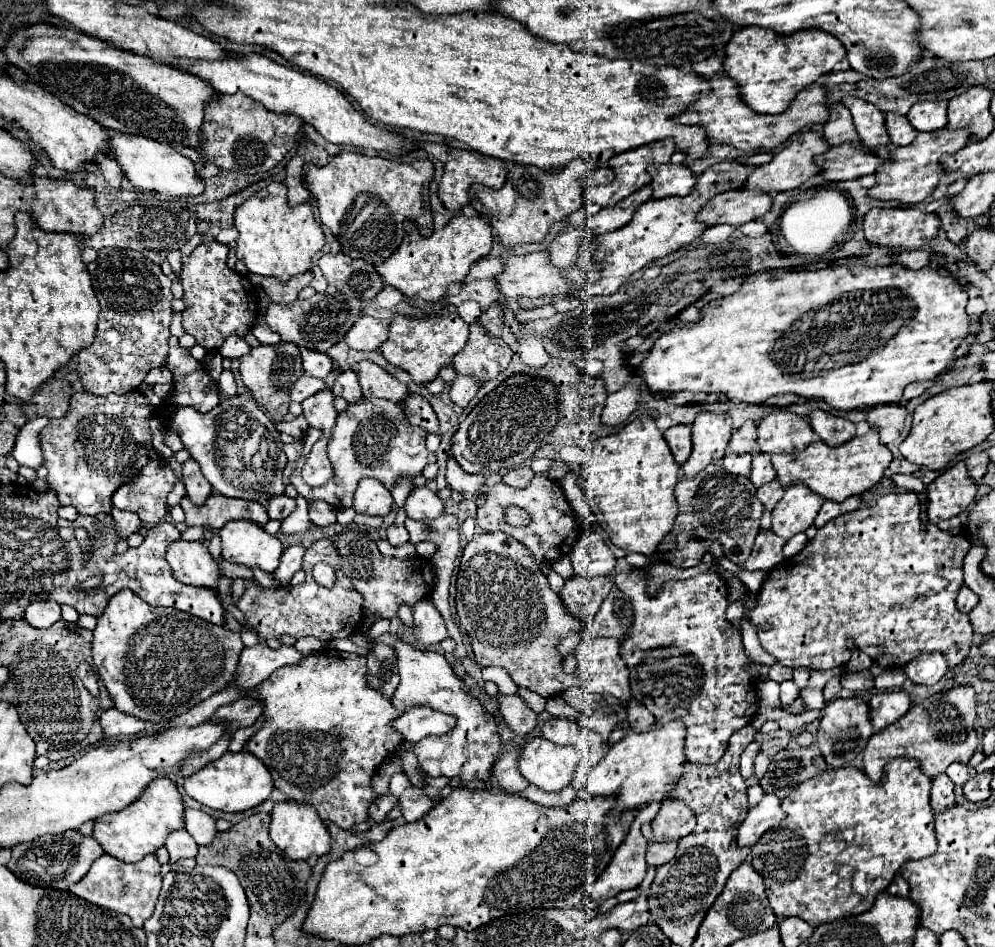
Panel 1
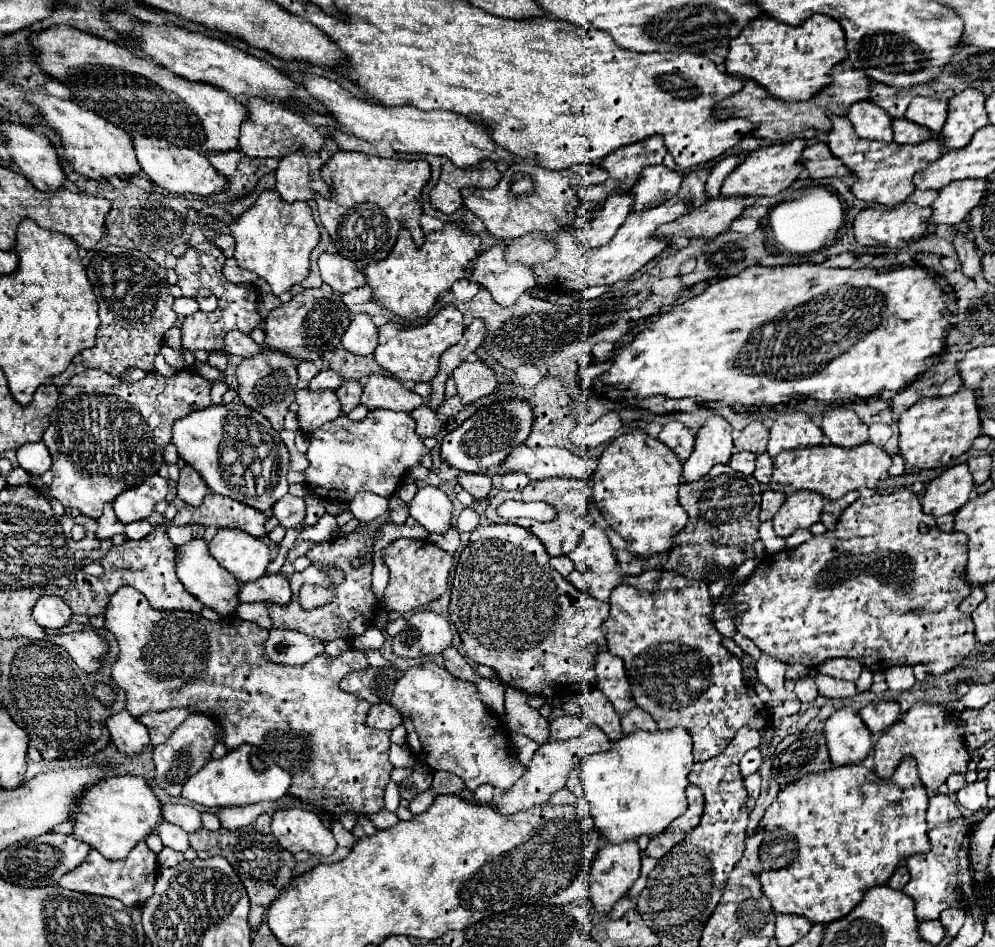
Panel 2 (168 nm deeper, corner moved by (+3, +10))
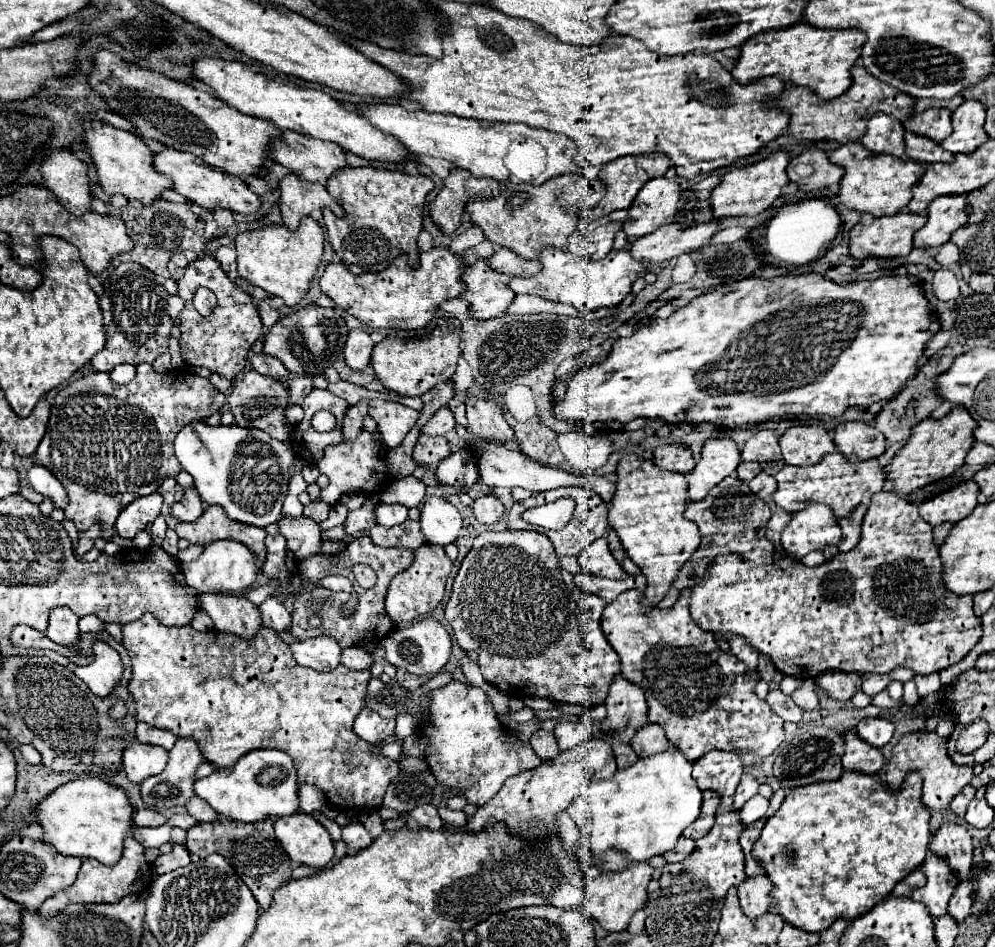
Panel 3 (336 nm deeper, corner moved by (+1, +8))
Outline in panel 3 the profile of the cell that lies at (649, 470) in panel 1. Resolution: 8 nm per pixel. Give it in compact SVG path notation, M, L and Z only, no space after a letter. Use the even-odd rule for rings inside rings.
M626 453L616 467L616 491L608 503L608 523L618 533L626 555L638 565L648 581L642 603L654 607L668 593L680 567L700 545L700 531L682 513L688 503L688 483L684 475L654 467L652 459Z

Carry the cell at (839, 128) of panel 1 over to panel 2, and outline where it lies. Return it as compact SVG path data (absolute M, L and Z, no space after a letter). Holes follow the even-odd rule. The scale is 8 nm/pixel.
M832 117L832 131L828 135L828 147L834 157L838 157L848 169L856 175L856 183L850 185L850 191L856 199L880 205L900 205L912 195L912 177L916 171L926 169L928 163L936 161L942 155L940 137L932 135L932 141L924 141L924 145L896 145L896 143L878 143L856 137L852 123L848 117Z

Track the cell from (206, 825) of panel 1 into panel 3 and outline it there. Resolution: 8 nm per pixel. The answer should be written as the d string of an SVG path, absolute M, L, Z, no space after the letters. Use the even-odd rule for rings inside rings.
M152 809L134 811L134 825L136 827L158 827L164 823L168 823L168 817L160 811L152 811Z

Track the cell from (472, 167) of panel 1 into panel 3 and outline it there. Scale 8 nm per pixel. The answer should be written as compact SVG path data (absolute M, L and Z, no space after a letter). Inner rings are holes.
M452 169L444 179L442 191L430 203L430 217L444 231L452 233L460 225L466 201L474 197L496 197L500 183L494 179L476 179L464 169Z

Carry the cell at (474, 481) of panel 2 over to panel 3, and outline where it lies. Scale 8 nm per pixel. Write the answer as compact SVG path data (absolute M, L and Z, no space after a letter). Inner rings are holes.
M480 495L478 499L474 499L472 511L480 523L496 523L504 513L504 505L496 495Z

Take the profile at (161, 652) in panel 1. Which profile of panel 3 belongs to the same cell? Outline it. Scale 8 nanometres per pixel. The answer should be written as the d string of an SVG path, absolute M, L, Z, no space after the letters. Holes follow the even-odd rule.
M146 613L142 615L142 619L138 619L134 623L122 625L122 645L128 649L128 655L132 659L132 679L128 683L128 691L136 699L136 721L144 721L144 723L148 723L152 727L174 731L178 737L186 737L186 735L194 737L198 741L198 745L200 745L200 751L202 751L204 759L210 761L210 763L214 763L216 767L230 767L230 765L234 765L250 749L280 749L280 751L284 751L284 753L288 753L292 757L294 767L298 771L298 783L300 785L302 783L310 783L310 785L318 787L326 795L328 805L334 807L334 809L338 809L340 813L348 813L348 811L360 813L360 811L366 811L366 809L372 811L372 809L382 807L382 797L384 797L386 787L400 773L398 761L394 761L394 759L384 757L384 755L378 753L382 749L382 743L370 745L362 737L358 737L354 733L354 729L352 729L354 719L358 717L358 713L364 707L366 685L372 679L370 671L352 671L352 669L340 665L334 671L320 673L320 671L314 671L310 667L298 667L298 663L294 661L288 645L278 635L274 635L274 631L266 631L266 627L260 627L258 635L254 639L238 639L238 635L230 635L230 633L216 631L216 629L200 633L200 631L192 629L192 625L168 627L168 625L162 625L154 615L146 615Z

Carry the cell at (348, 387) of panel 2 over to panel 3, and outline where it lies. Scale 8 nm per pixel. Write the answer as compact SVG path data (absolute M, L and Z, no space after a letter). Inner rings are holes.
M360 399L356 405L350 405L344 417L344 439L354 439L358 435L358 431L362 429L362 419L368 413L368 401Z

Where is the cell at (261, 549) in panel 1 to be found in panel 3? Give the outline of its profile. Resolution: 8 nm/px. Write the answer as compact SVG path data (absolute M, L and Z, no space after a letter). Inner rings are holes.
M214 541L206 545L204 553L196 561L182 565L182 571L184 571L186 583L194 587L198 593L206 593L206 591L238 593L248 589L260 575L256 555L250 549L246 549L244 543L238 543L238 541Z

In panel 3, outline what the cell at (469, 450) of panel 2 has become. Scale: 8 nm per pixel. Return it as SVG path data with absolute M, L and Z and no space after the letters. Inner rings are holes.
M464 447L448 455L448 459L438 465L436 479L444 485L472 487L478 481L478 459L474 459L474 451Z

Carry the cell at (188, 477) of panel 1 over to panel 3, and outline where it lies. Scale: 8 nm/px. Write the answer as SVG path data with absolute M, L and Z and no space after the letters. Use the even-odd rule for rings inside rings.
M194 487L184 489L184 497L180 499L180 503L172 505L172 515L178 521L196 521L202 513L204 513L204 503L202 499L198 499L198 491L194 491Z

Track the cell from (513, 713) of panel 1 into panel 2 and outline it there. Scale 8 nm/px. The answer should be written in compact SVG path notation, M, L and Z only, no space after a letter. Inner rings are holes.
M506 687L506 701L504 701L504 719L512 733L522 733L534 739L538 745L550 741L550 727L548 721L526 703L526 693Z

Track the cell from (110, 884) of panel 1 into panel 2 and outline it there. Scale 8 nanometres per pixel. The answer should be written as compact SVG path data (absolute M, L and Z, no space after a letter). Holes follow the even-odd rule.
M140 841L126 859L120 861L108 861L94 849L88 853L82 865L66 873L60 881L58 887L70 889L70 891L80 891L88 895L102 895L102 897L114 897L120 899L124 905L142 905L154 889L156 883L156 873L158 873L158 863L156 863L156 853L146 847L144 841Z

